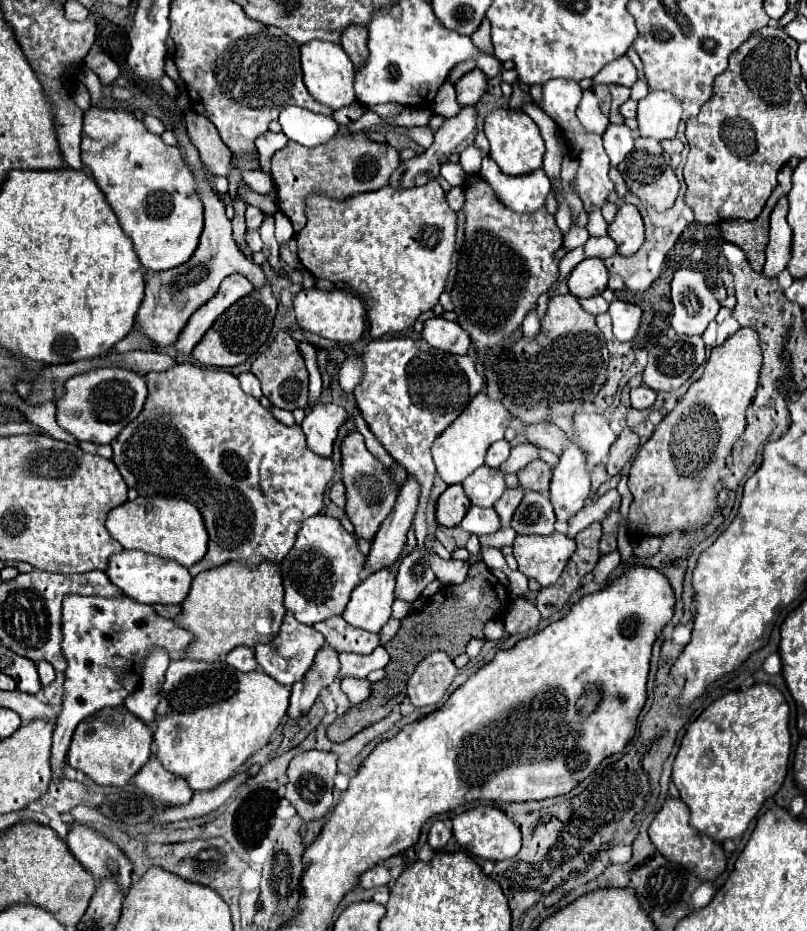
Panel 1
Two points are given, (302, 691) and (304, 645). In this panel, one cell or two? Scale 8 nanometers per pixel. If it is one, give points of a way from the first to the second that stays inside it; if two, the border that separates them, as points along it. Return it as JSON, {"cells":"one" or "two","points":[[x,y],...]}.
{"cells":"two","points":[[290,687],[305,677],[305,674],[309,672],[311,666],[315,663],[317,654],[326,645]]}

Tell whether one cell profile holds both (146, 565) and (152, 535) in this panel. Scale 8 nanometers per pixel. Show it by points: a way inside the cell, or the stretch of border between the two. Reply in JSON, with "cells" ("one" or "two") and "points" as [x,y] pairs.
{"cells":"two","points":[[124,549],[138,550],[154,557],[168,558],[170,561],[180,562],[189,569]]}

